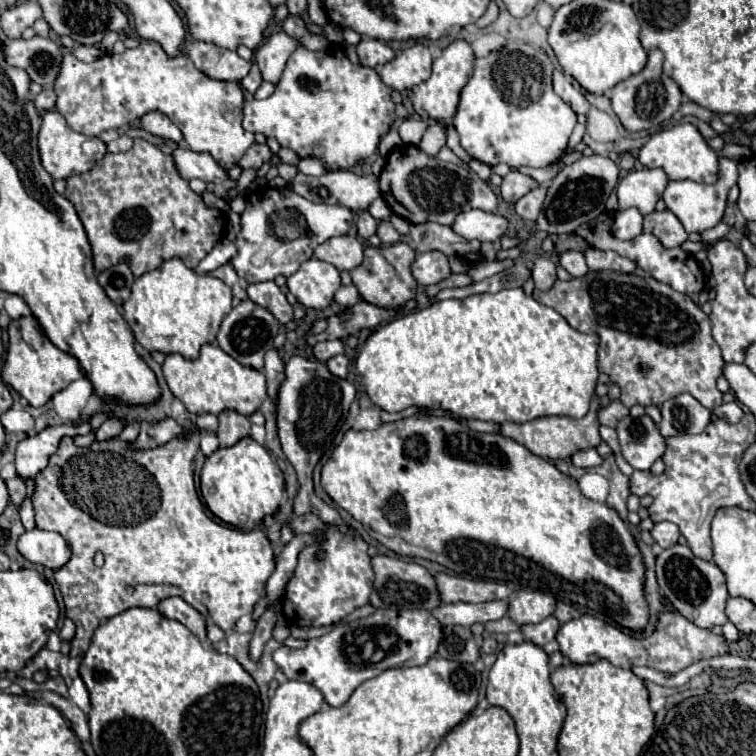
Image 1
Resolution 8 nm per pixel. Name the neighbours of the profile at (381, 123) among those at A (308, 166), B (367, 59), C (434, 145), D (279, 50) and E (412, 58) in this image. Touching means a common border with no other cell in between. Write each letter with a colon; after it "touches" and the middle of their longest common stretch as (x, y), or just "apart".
A: touches (318, 158)
B: touches (368, 67)
C: apart
D: touches (285, 64)
E: touches (382, 81)

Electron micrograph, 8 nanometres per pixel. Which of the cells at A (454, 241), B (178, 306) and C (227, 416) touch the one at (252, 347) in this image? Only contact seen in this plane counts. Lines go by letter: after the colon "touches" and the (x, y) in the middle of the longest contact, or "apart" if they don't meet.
A: apart
B: touches (220, 323)
C: apart

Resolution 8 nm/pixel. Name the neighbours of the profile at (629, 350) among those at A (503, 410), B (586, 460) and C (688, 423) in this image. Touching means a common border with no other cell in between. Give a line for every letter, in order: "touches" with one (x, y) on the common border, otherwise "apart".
A: touches (574, 328)
B: apart
C: touches (690, 395)

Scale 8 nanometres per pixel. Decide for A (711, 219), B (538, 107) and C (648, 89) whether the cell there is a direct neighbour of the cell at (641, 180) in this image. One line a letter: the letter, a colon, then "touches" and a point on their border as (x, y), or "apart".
A: touches (664, 189)
B: apart
C: apart

